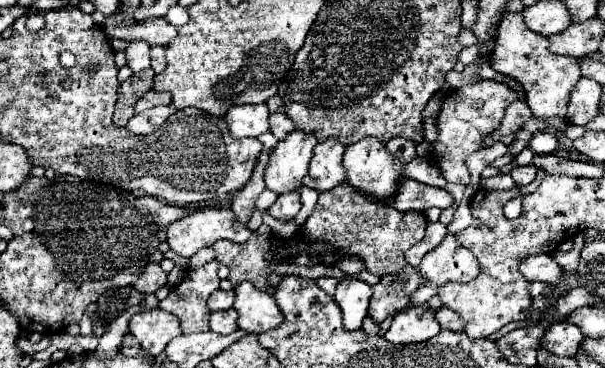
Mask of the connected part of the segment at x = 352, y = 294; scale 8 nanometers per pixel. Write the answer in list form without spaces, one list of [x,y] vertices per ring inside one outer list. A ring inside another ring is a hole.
[[[346,277],[338,283],[334,301],[342,309],[344,327],[348,331],[362,329],[362,321],[368,311],[368,301],[372,295],[372,287],[364,281],[358,281],[354,277]]]

